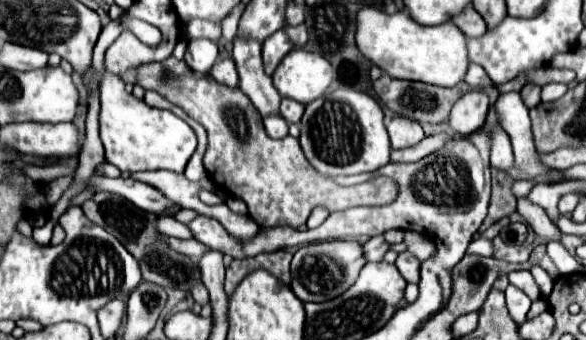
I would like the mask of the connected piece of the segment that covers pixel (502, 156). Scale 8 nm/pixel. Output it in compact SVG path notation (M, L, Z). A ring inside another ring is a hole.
M493 127L493 133L491 133L491 165L505 173L509 171L509 167L513 167L511 141L501 127Z

